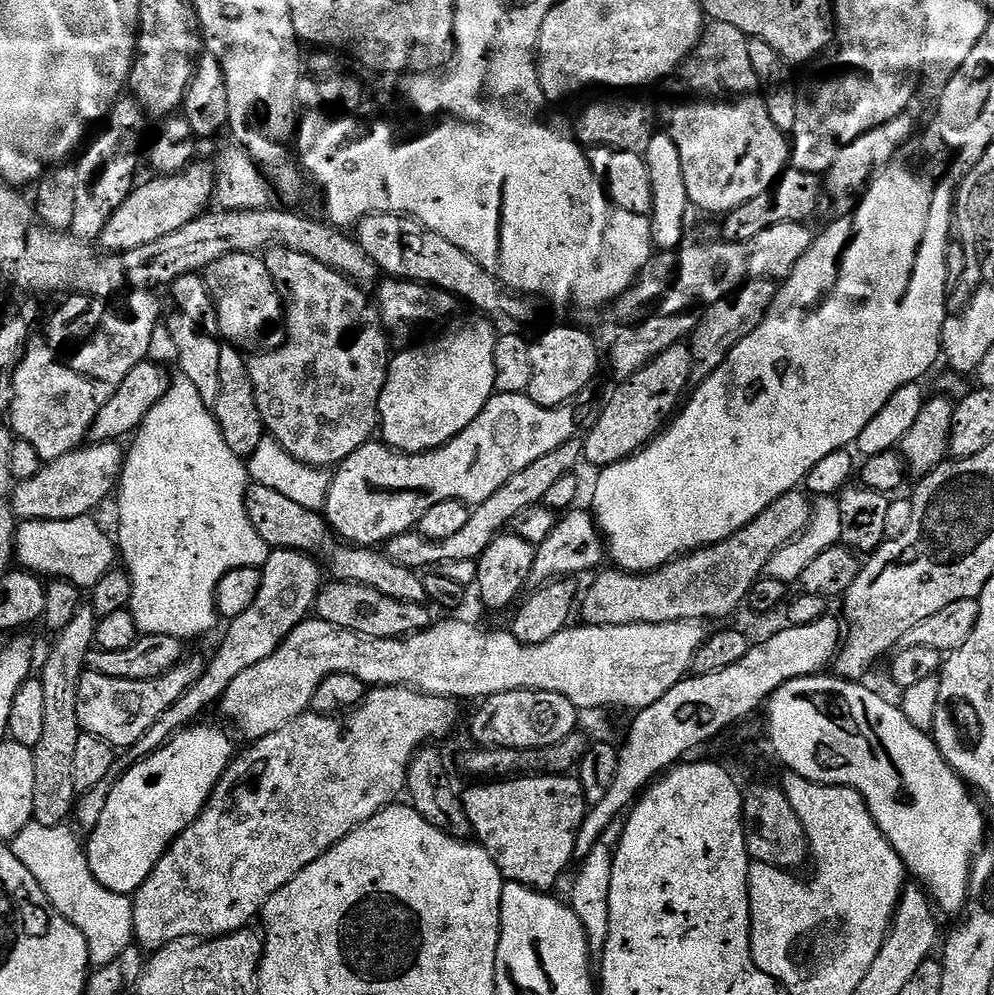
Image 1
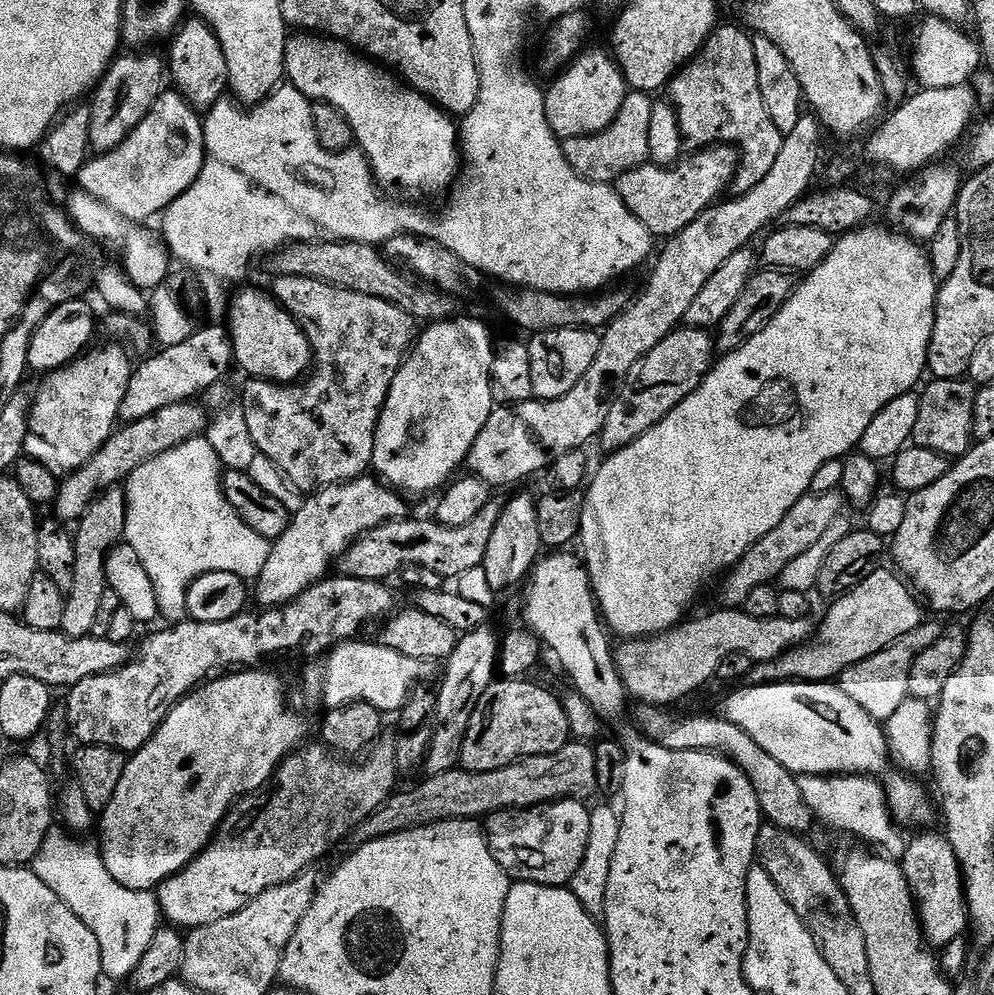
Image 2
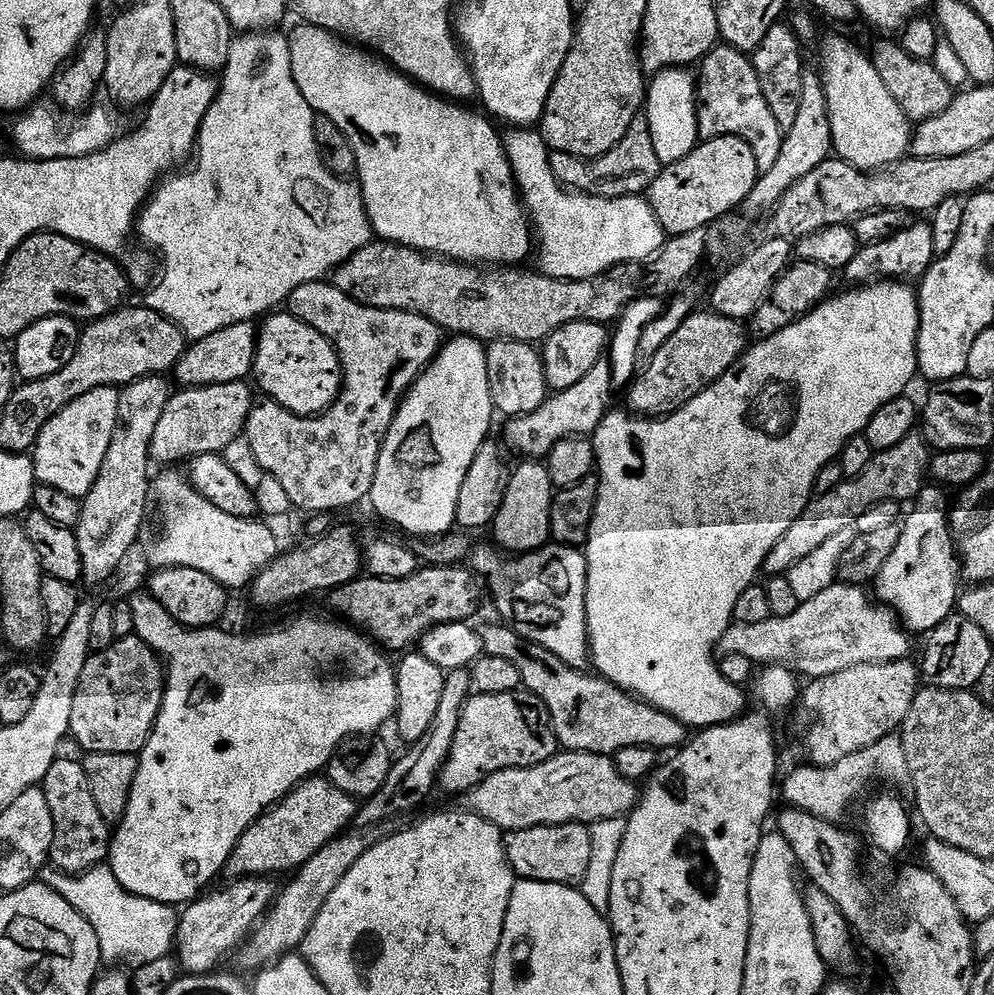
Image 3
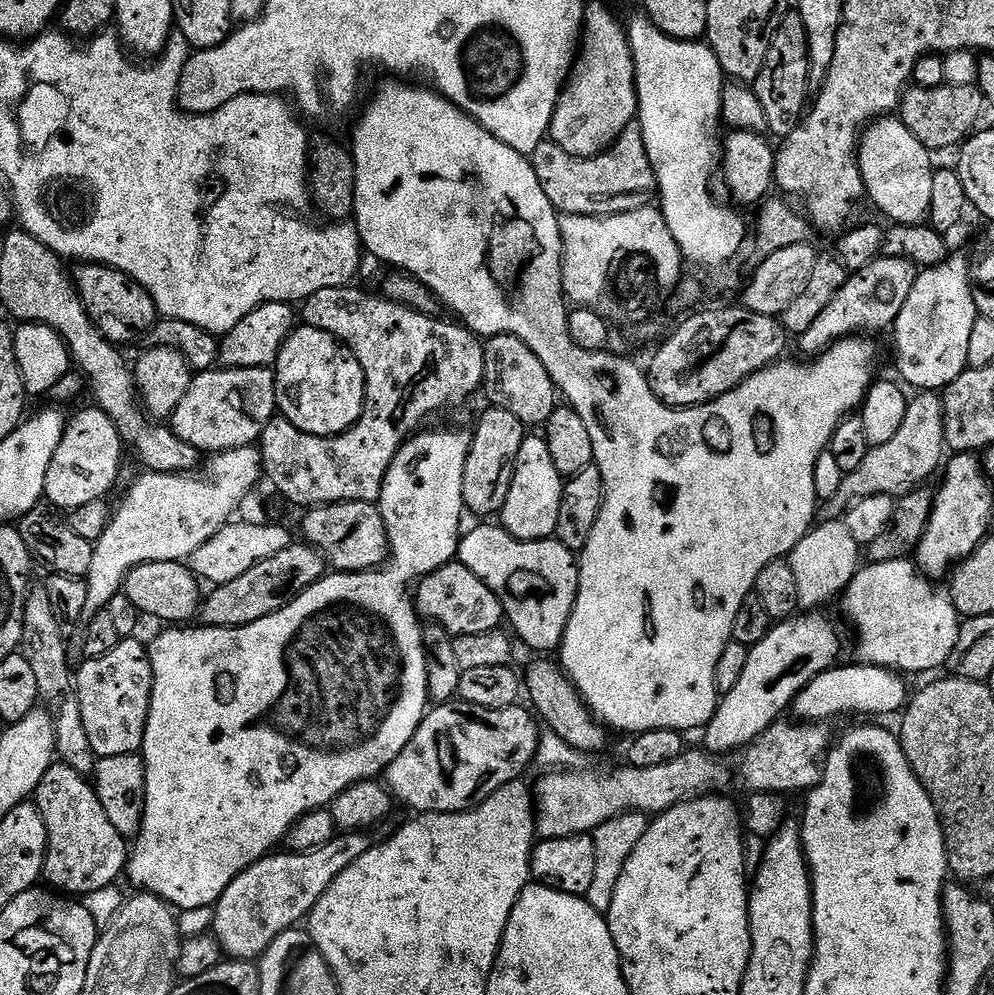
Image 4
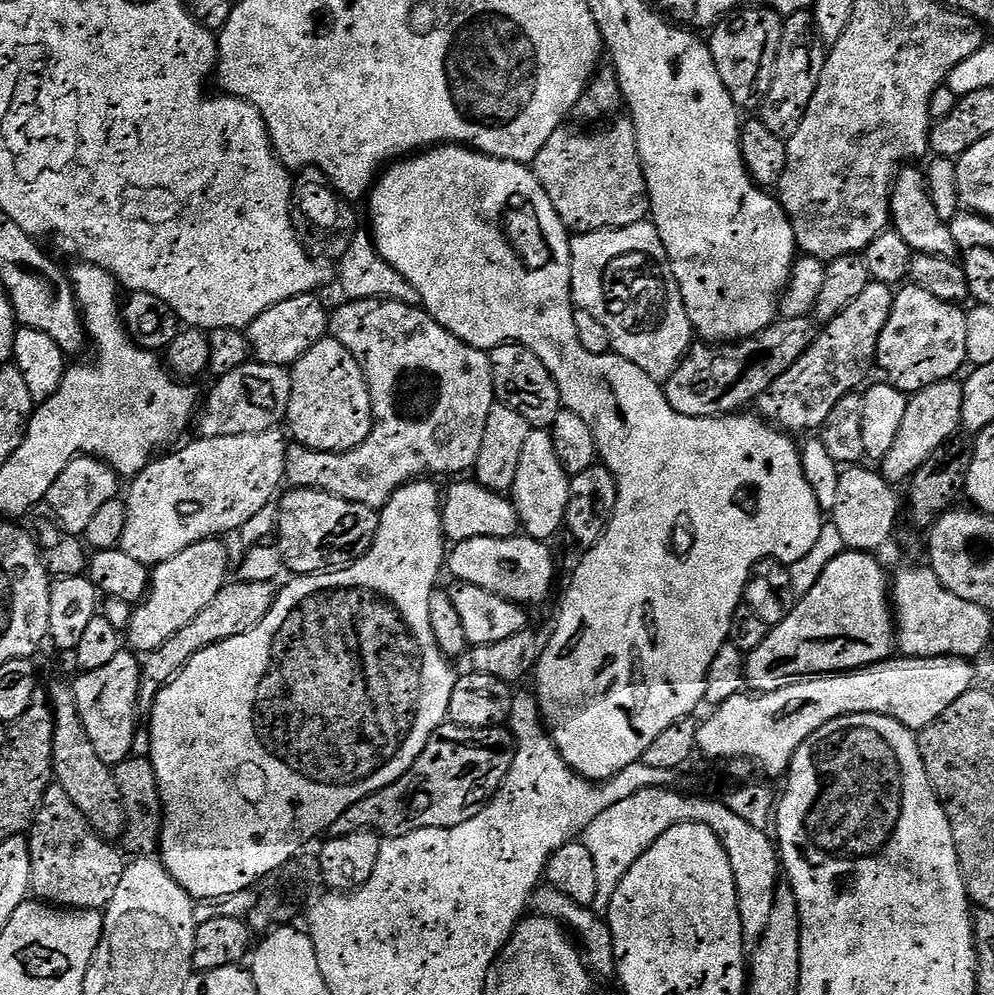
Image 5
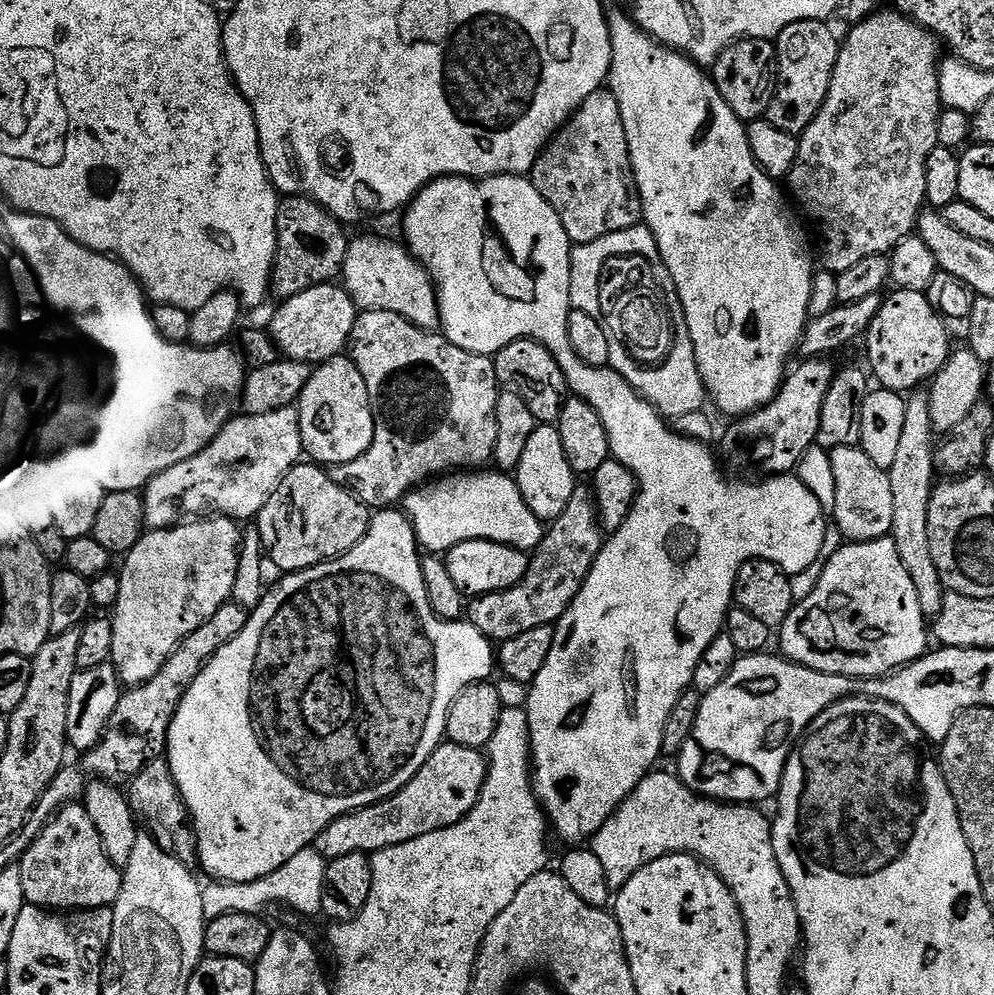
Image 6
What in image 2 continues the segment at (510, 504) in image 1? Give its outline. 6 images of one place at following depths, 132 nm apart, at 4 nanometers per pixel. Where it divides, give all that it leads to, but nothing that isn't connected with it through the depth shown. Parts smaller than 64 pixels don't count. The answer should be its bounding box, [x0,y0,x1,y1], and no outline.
[338,498,505,582]

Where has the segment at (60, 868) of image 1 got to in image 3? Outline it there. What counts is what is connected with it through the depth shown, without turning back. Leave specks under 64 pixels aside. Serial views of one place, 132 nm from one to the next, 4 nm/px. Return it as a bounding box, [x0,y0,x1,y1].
[43,867,180,966]

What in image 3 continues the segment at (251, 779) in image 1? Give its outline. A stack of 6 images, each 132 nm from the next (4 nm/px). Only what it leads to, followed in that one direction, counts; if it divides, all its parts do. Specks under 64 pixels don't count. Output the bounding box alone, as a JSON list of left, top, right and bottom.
[226,778,357,878]

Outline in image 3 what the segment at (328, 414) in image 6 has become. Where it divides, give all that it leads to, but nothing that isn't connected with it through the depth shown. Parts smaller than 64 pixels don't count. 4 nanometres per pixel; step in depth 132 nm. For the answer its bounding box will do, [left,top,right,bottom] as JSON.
[252,310,344,416]

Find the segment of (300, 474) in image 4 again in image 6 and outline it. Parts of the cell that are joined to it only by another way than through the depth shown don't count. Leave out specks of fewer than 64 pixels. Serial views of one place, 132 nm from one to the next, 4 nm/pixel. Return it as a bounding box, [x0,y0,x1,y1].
[330,310,502,510]

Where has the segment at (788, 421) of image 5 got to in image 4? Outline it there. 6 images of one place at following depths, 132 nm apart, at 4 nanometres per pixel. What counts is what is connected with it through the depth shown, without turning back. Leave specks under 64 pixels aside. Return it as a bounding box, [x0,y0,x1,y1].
[798,255,917,358]

